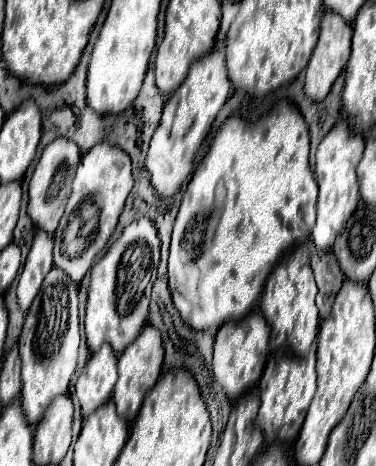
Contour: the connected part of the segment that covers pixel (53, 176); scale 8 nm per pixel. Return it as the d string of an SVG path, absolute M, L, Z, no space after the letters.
M57 137L43 149L43 155L41 155L41 159L39 159L39 163L33 171L33 177L29 181L27 213L33 221L33 225L37 229L49 233L51 237L55 235L55 231L59 227L59 221L65 213L65 205L67 205L69 195L71 195L71 183L73 183L79 161L81 161L79 147L67 137Z

